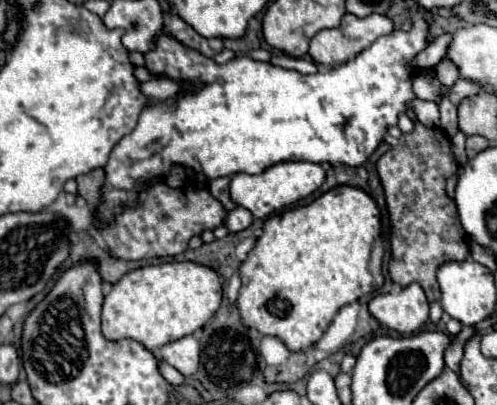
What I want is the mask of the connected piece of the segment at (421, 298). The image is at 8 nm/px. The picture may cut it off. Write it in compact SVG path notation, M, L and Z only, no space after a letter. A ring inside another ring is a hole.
M413 282L401 292L377 294L369 302L369 312L381 326L397 330L401 334L417 332L429 318L429 300L423 288Z

